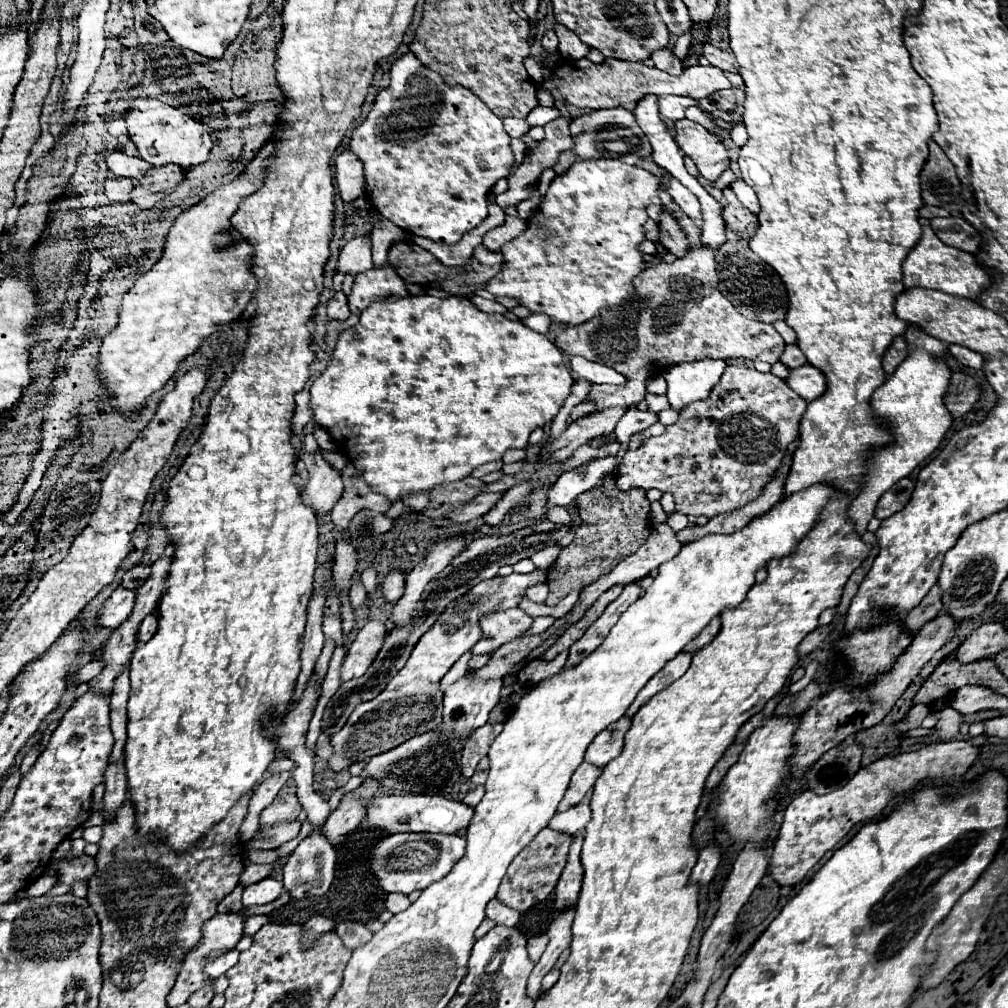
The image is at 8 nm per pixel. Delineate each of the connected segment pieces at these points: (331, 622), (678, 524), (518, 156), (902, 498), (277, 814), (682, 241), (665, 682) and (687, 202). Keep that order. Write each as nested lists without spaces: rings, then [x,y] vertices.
[[[324,617],[324,637],[326,639],[332,639],[336,643],[336,647],[340,647],[340,643],[344,641],[342,639],[342,621],[340,617]]]
[[[670,513],[668,515],[668,525],[678,533],[678,531],[682,531],[684,527],[688,527],[688,517],[686,515],[682,515],[682,513]]]
[[[512,139],[510,143],[512,147],[512,153],[514,153],[514,166],[511,169],[511,172],[515,172],[520,166],[522,161],[524,161],[524,153],[526,153],[526,143],[522,139]]]
[[[906,477],[906,479],[900,479],[894,487],[890,487],[878,501],[876,505],[876,513],[874,517],[878,519],[886,519],[890,515],[894,515],[896,511],[904,509],[904,505],[908,503],[910,495],[912,495],[912,489],[914,489],[914,483]]]
[[[280,793],[262,813],[260,813],[260,827],[278,825],[282,821],[294,821],[300,813],[300,803],[296,801],[294,793]]]
[[[670,213],[662,215],[660,221],[660,243],[674,255],[682,257],[688,251],[688,241],[684,237],[684,231],[680,225],[676,225],[676,219]]]
[[[680,653],[676,659],[668,661],[668,663],[660,669],[660,673],[656,673],[656,677],[652,677],[652,681],[648,681],[648,685],[636,695],[634,703],[632,703],[632,705],[628,707],[628,711],[626,711],[626,717],[636,715],[638,709],[640,709],[648,699],[652,699],[658,691],[670,687],[670,685],[672,685],[672,683],[674,683],[684,671],[688,671],[688,667],[690,667],[690,659],[692,659],[692,655]]]
[[[672,179],[672,185],[668,187],[668,191],[672,191],[672,197],[676,197],[676,201],[680,203],[680,207],[682,207],[694,221],[702,221],[702,209],[700,209],[698,197],[692,195],[678,179]]]

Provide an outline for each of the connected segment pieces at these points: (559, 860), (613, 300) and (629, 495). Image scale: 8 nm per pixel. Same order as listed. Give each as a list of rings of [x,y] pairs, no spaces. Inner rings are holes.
[[[550,829],[540,831],[528,847],[524,847],[512,861],[512,865],[508,867],[508,873],[504,875],[500,889],[496,893],[496,899],[500,903],[504,903],[506,907],[518,909],[518,911],[526,911],[530,909],[534,903],[544,901],[552,891],[554,885],[560,877],[560,869],[564,869],[564,861],[566,861],[566,853],[570,847],[570,835],[562,835]]]
[[[580,159],[580,161],[574,161],[566,173],[562,175],[556,175],[554,181],[550,183],[540,207],[538,207],[538,215],[534,211],[534,215],[528,219],[528,229],[508,241],[504,247],[502,247],[502,255],[506,257],[504,265],[502,265],[502,271],[492,279],[488,281],[486,285],[486,291],[490,291],[492,295],[496,297],[512,297],[512,299],[518,299],[520,305],[524,305],[526,309],[530,309],[532,313],[544,313],[548,315],[550,319],[556,319],[560,323],[566,323],[566,325],[580,325],[584,321],[590,321],[594,317],[600,315],[600,311],[604,309],[612,309],[612,307],[618,307],[620,303],[628,301],[632,295],[634,295],[634,277],[638,277],[644,269],[646,269],[646,261],[644,261],[644,253],[638,249],[642,241],[646,241],[646,231],[644,231],[644,223],[648,221],[648,205],[652,203],[658,203],[658,191],[660,191],[660,179],[656,175],[652,175],[650,171],[642,169],[642,167],[636,167],[636,165],[626,165],[624,161],[620,159]]]
[[[606,477],[602,487],[598,489],[594,487],[578,495],[576,503],[580,509],[582,525],[576,531],[576,539],[562,549],[560,557],[548,569],[550,595],[546,599],[546,605],[556,605],[570,591],[574,589],[582,591],[590,583],[598,581],[602,575],[610,573],[612,567],[616,567],[628,555],[636,553],[636,549],[640,549],[648,533],[652,531],[650,521],[646,517],[650,511],[650,501],[646,499],[646,491],[638,487],[630,491],[620,491],[614,477]]]

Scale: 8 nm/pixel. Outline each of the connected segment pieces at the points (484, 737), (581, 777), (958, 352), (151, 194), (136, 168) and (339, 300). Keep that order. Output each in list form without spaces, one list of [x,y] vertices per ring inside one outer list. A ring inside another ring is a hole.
[[[494,721],[486,723],[480,729],[476,729],[476,733],[466,741],[466,747],[462,751],[462,775],[464,777],[472,777],[478,761],[488,753],[500,729],[502,729],[502,723],[494,723]]]
[[[582,763],[582,765],[574,771],[572,781],[570,781],[570,785],[568,785],[568,791],[566,791],[564,799],[562,799],[560,805],[558,805],[558,811],[566,811],[566,809],[578,805],[578,803],[582,801],[582,797],[594,787],[594,783],[596,783],[596,779],[600,777],[600,773],[602,773],[600,767],[594,767],[594,765],[590,765],[590,763]]]
[[[948,345],[948,351],[958,359],[958,363],[966,365],[966,367],[972,367],[972,369],[982,369],[984,367],[984,357],[976,351],[970,351],[966,347],[960,347],[960,345]]]
[[[178,165],[152,167],[144,183],[134,187],[132,201],[140,207],[154,207],[156,201],[160,201],[160,195],[168,195],[182,181],[184,181],[184,171]]]
[[[120,151],[108,155],[106,163],[108,163],[108,167],[114,175],[128,177],[128,179],[134,179],[134,181],[140,181],[146,175],[146,171],[150,169],[150,165],[144,163],[140,157],[128,157]]]
[[[338,291],[330,301],[328,301],[328,317],[330,319],[348,319],[350,311],[348,311],[348,297]]]

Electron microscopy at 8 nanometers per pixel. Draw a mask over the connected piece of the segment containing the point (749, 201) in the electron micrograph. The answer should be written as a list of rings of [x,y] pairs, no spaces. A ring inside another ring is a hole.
[[[734,181],[730,187],[732,187],[732,191],[736,193],[738,201],[740,201],[746,209],[750,209],[752,213],[758,213],[758,211],[760,211],[760,205],[758,205],[758,197],[756,197],[756,193],[754,193],[744,181]]]

